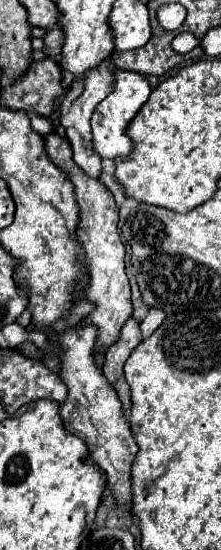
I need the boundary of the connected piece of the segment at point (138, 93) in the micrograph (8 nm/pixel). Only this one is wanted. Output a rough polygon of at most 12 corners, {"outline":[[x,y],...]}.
{"outline":[[114,68],[90,120],[102,158],[126,156],[126,126],[146,104],[146,76]]}

